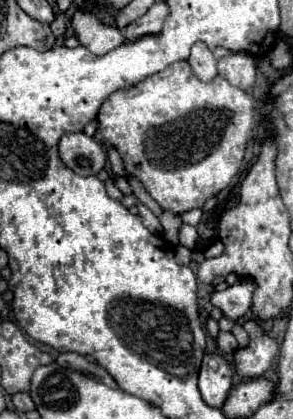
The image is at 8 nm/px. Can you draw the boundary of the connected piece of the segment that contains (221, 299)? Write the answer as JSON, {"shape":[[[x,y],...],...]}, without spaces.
{"shape":[[[241,277],[235,285],[223,289],[223,291],[213,291],[211,303],[215,307],[219,307],[225,317],[237,321],[251,309],[251,299],[253,299],[255,287],[257,285],[253,279]]]}

